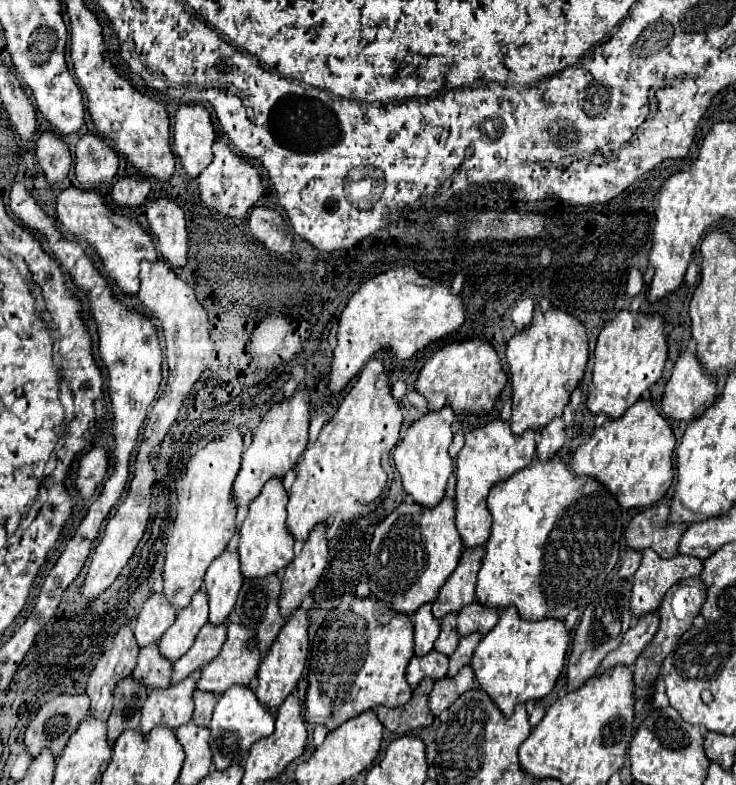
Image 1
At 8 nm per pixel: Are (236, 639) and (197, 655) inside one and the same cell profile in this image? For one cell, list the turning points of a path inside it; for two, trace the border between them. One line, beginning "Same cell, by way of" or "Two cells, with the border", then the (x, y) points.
Two cells, with the border (202, 668), (202, 666), (213, 661), (223, 648), (229, 625), (232, 622)

